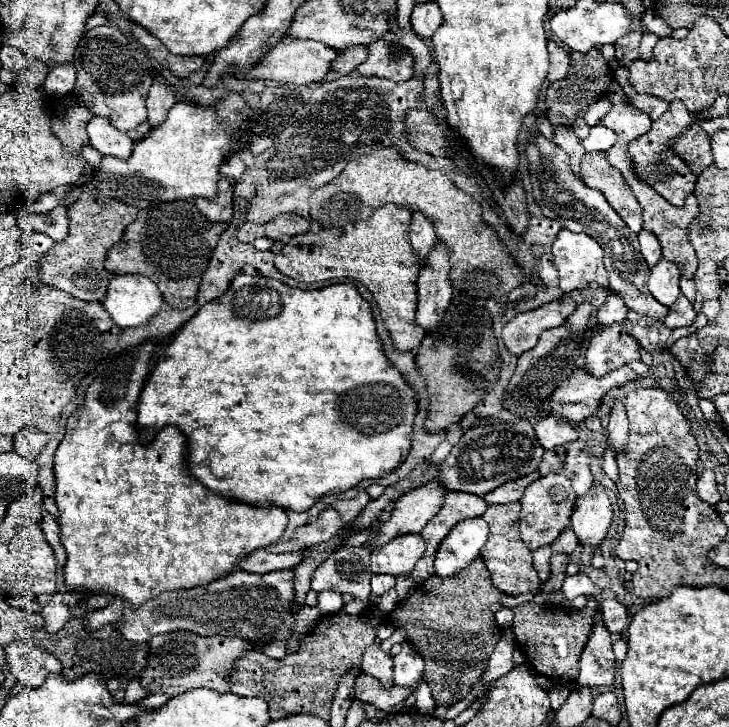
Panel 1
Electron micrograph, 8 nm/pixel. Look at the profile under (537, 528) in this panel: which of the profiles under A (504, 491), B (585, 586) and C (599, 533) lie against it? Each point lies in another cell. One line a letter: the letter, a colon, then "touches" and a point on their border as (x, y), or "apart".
A: touches (526, 487)
B: apart
C: touches (572, 511)

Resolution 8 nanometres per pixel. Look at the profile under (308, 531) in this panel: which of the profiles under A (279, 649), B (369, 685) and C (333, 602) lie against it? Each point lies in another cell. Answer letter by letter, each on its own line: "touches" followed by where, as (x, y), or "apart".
A: apart
B: apart
C: apart

